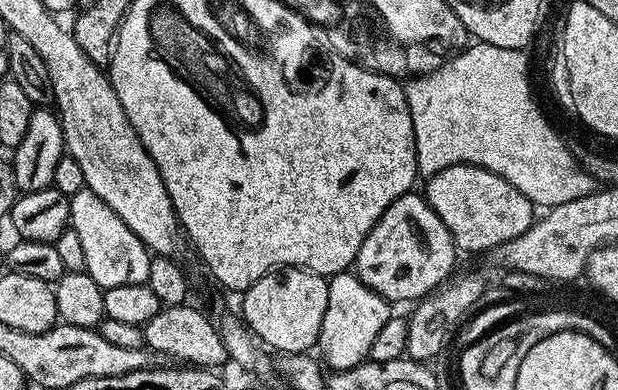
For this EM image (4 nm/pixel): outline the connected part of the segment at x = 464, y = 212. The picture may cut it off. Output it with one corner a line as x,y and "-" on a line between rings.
451,165
427,178
422,196
430,203
434,215
442,219
446,231
454,239
457,250
484,253
487,249
499,250
510,239
532,226
534,206
518,187
506,183
504,177
494,175
477,165

